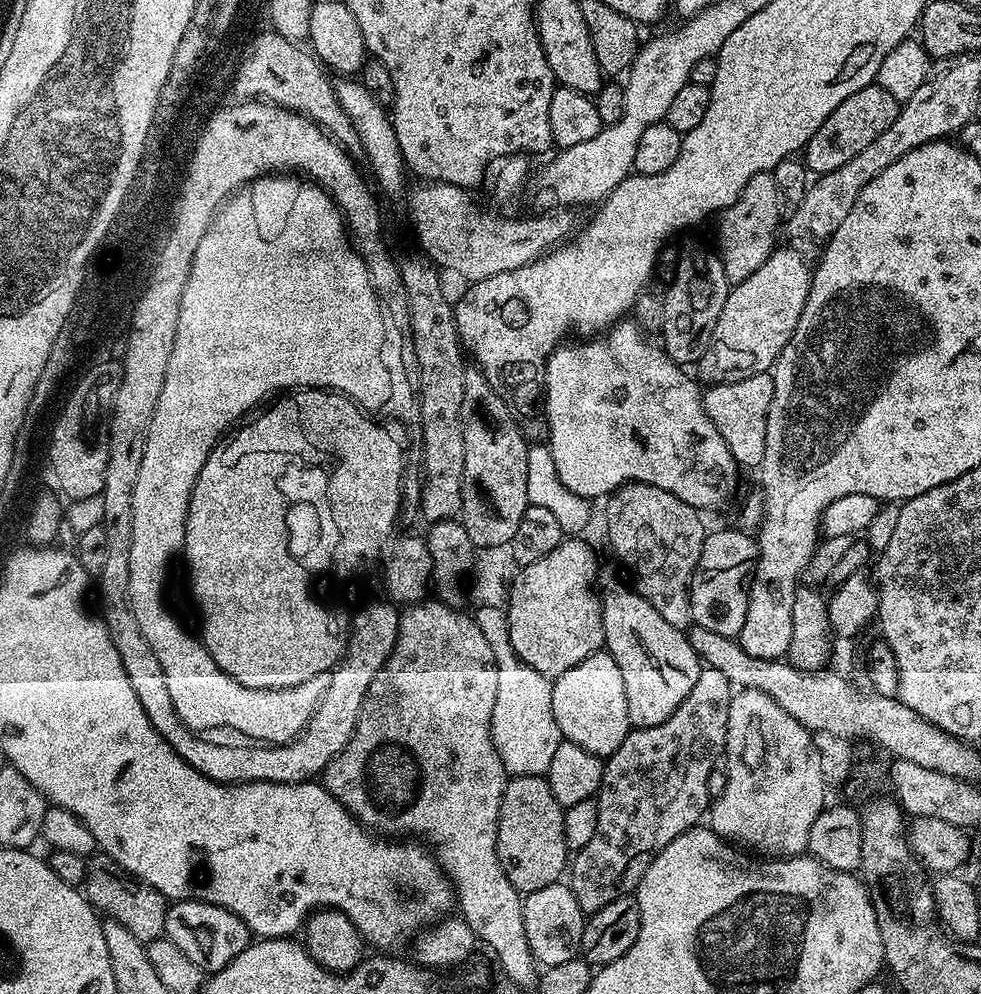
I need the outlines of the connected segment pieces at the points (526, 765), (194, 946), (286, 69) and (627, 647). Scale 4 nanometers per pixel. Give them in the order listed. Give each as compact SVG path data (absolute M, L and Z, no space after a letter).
M482 606L476 608L474 619L478 630L486 634L486 642L490 642L490 650L494 650L494 662L498 666L498 698L494 698L494 714L492 715L492 741L504 763L505 773L513 776L544 776L550 770L550 761L558 750L562 739L558 730L558 722L554 722L554 706L552 705L552 680L538 670L526 666L514 654L514 646L510 646L510 626L508 613L503 607Z
M201 900L175 901L166 914L164 936L172 940L174 946L178 946L178 950L194 962L194 966L208 974L220 972L227 964L234 962L234 958L238 958L238 954L242 954L242 950L246 950L254 940L252 931L242 918L238 918L238 914Z
M272 31L263 34L252 47L248 64L244 64L244 72L240 72L240 92L244 92L244 96L272 96L275 100L299 107L302 109L301 116L310 118L323 128L327 135L347 150L349 156L359 157L363 148L358 130L354 130L354 122L350 122L346 110L342 110L333 81L328 81L327 75L325 65L307 47L297 46L293 41L282 38L282 34Z
M608 580L604 584L604 588L602 584L602 591L599 593L602 622L604 623L604 648L612 655L614 662L618 662L618 670L622 670L622 686L626 686L626 710L628 711L629 725L632 728L653 728L666 722L670 718L670 714L674 714L676 707L690 694L694 682L698 682L702 661L694 654L687 635L681 629L670 626L670 622L666 622L666 618L662 618L662 614L658 614L658 610L654 610L654 606L650 606L650 602L646 602L646 598L642 598L642 594L638 594L635 587L625 584L620 580Z

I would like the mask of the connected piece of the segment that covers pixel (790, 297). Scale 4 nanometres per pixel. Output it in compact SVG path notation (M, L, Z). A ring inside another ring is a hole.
M780 246L770 254L770 258L766 258L766 262L762 266L758 266L758 270L754 270L754 274L750 274L750 278L731 285L726 298L726 306L722 306L722 314L718 314L718 326L714 326L710 346L706 346L706 354L702 354L700 359L698 371L700 371L701 377L699 376L699 379L708 386L733 384L742 382L742 378L750 378L754 374L769 371L775 364L778 354L782 354L786 342L790 342L790 338L798 326L798 318L802 314L802 310L806 306L806 298L810 294L812 273L813 269L810 264L808 268L802 253Z

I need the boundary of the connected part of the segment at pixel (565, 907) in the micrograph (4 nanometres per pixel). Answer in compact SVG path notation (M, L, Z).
M557 882L542 886L542 890L527 893L523 902L526 942L530 942L530 950L537 965L544 968L562 966L562 962L570 962L581 955L586 914L578 906L578 898L567 883Z

